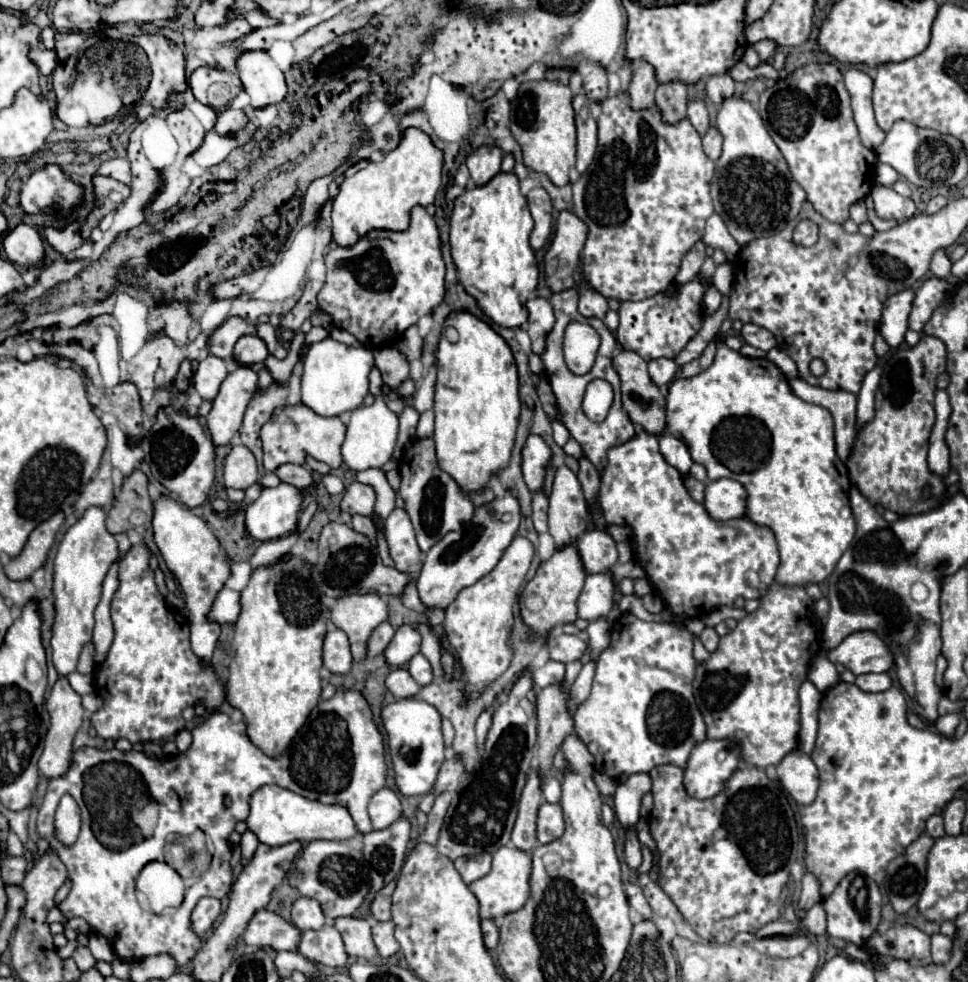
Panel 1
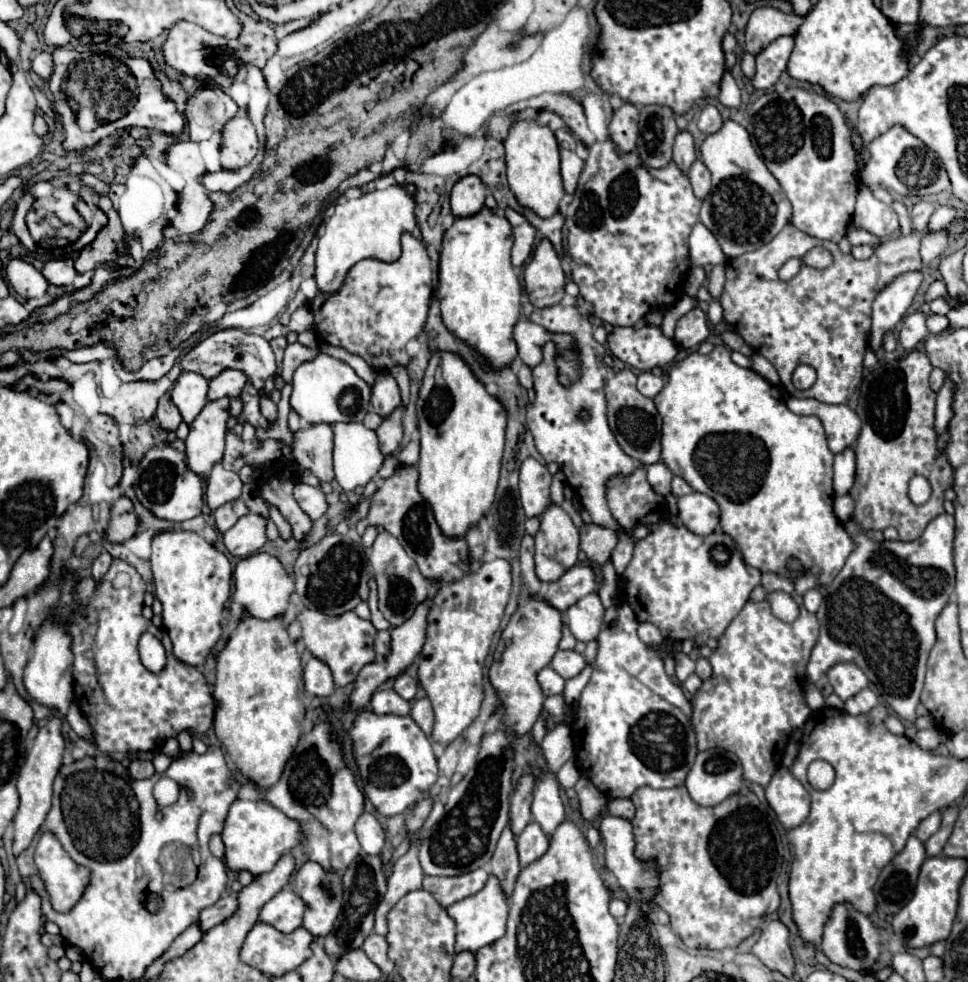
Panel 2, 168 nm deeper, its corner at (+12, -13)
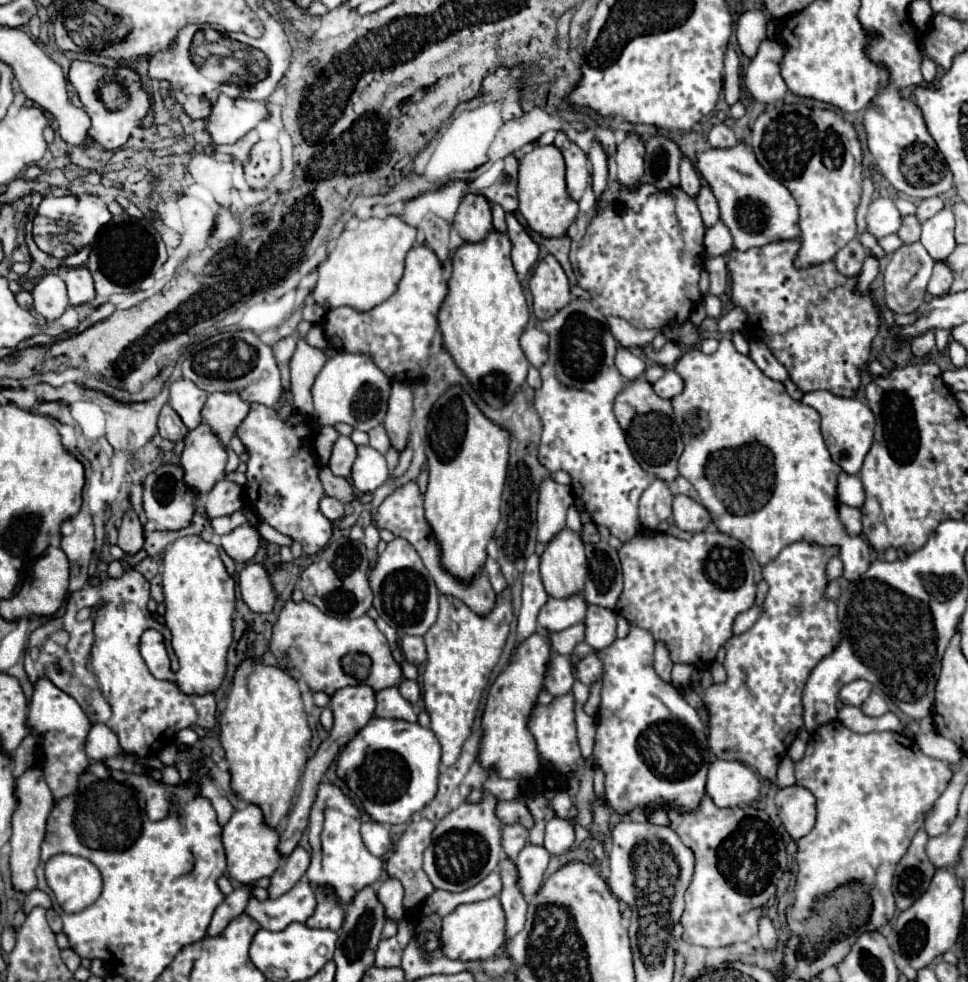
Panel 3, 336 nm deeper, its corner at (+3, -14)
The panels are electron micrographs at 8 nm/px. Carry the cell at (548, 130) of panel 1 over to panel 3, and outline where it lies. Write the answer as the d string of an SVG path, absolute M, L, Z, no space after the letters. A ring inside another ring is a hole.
M533 145L519 161L519 211L531 229L545 237L561 237L577 217L579 205L569 197L565 185L565 161L555 145Z

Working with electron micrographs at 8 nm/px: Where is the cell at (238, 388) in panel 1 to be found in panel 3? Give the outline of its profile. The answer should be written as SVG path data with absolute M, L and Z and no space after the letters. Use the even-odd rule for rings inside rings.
M205 421L197 429L189 431L181 453L181 467L189 487L195 487L199 495L209 493L217 479L221 479L225 465L227 447Z

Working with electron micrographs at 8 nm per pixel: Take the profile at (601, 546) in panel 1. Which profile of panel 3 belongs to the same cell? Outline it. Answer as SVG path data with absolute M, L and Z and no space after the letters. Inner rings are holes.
M581 591L565 599L549 597L549 601L545 603L545 607L537 617L537 623L541 629L549 633L563 631L575 623L581 623L585 617L585 609L587 609L587 601Z

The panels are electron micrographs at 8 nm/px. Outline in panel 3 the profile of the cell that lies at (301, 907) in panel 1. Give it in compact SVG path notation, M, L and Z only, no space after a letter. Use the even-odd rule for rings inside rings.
M299 881L279 899L259 901L249 897L245 915L255 919L263 929L283 931L289 923L305 923L315 911L315 893L309 883Z

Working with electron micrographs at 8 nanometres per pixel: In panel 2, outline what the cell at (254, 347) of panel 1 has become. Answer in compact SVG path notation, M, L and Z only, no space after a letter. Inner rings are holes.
M224 370L220 376L210 380L208 386L208 400L218 400L218 398L236 398L246 384L246 376L238 370Z

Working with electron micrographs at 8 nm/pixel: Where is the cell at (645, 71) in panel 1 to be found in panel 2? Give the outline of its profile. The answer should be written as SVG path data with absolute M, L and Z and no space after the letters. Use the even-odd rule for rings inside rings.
M622 104L620 110L614 112L608 126L608 136L616 142L616 150L620 150L620 154L630 154L636 148L638 138L638 108L632 104Z

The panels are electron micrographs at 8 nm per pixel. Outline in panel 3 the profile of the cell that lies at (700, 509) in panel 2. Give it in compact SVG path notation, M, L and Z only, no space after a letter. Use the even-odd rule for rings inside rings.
M675 495L673 499L673 521L679 529L699 533L711 523L711 513L695 499L687 495Z

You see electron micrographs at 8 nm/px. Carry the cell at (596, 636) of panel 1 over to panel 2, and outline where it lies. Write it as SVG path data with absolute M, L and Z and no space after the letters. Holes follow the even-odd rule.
M586 666L576 678L566 680L566 688L564 688L564 700L566 700L566 704L574 704L580 698L580 692L584 690L584 686L590 680L590 674L592 674L592 666Z

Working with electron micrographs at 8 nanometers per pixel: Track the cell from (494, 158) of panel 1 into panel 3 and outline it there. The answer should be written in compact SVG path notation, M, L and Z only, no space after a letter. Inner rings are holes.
M469 193L461 199L461 205L455 213L453 227L459 231L463 241L481 241L491 231L491 205L487 197Z

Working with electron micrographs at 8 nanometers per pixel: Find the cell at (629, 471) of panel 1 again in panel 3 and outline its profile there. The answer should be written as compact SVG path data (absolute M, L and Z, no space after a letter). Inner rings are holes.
M701 531L689 541L681 541L667 533L635 535L629 543L623 543L619 551L623 565L625 587L617 601L617 611L641 629L647 629L655 639L669 643L673 663L693 663L697 669L707 669L717 655L717 649L733 635L733 621L739 613L747 611L755 601L757 583L761 579L761 567L753 559L753 553L737 539L721 531Z

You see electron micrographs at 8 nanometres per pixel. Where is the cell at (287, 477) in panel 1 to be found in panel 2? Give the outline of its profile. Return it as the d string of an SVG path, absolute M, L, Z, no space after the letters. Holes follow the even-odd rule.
M296 482L296 486L294 486L294 498L296 498L296 502L300 504L300 508L302 508L312 520L318 520L318 518L328 510L328 502L326 502L324 492L318 490L318 488L312 488L312 486L308 486L308 484Z

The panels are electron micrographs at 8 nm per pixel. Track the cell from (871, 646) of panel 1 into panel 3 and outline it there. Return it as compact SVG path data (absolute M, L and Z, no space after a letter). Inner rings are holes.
M857 679L843 685L843 689L839 691L839 699L843 701L843 705L861 707L861 703L869 697L869 693L871 693L871 683L865 679Z

